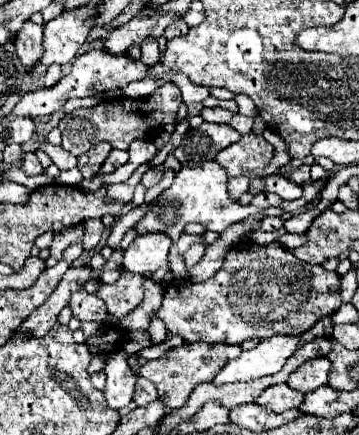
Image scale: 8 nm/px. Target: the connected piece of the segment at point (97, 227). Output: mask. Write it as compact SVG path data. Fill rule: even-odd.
M94 218L94 220L86 220L82 226L84 226L82 246L84 246L84 250L90 250L90 248L94 248L94 246L102 240L104 224L102 224L102 220L100 220L100 218Z

